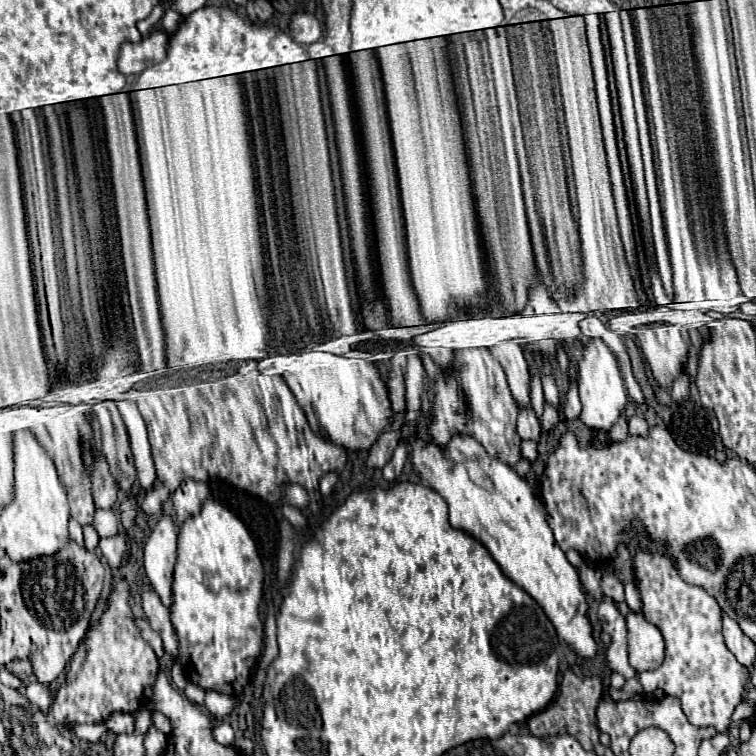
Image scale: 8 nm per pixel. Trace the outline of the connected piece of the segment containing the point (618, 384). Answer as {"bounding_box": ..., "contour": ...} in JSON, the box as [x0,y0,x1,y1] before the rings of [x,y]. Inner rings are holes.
{"bounding_box":[578,339,626,431],"contour":[[[590,339],[582,347],[582,357],[578,359],[578,397],[582,403],[580,421],[596,431],[608,431],[626,407],[626,391],[616,357],[602,339]]]}

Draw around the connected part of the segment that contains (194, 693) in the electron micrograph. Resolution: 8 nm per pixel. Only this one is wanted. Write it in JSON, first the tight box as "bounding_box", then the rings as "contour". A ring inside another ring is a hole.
{"bounding_box":[184,683,204,705],"contour":[[[188,683],[186,687],[184,687],[184,695],[192,701],[192,703],[196,703],[196,705],[204,705],[204,689],[202,687],[198,687],[198,685],[194,685],[194,683]]]}

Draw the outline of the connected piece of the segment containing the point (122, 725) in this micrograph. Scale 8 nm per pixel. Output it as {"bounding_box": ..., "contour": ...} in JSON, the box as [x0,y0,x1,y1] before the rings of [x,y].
{"bounding_box":[106,713,136,733],"contour":[[[112,713],[112,717],[106,721],[106,727],[110,731],[118,733],[132,733],[136,725],[136,717],[132,713]]]}

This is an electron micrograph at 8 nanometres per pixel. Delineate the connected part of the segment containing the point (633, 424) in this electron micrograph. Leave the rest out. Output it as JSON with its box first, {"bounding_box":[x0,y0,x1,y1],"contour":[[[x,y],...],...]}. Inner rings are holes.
{"bounding_box":[628,415,648,437],"contour":[[[634,415],[634,417],[630,417],[628,425],[630,425],[630,429],[628,429],[630,435],[640,435],[640,437],[646,437],[648,435],[648,425],[646,425],[646,419],[644,417]]]}

